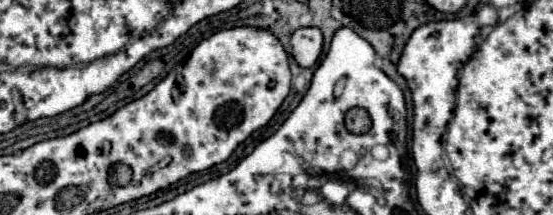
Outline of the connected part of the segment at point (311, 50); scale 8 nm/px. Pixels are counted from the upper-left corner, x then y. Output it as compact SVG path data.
M303 27L291 35L293 59L301 67L313 67L323 49L323 35L317 27Z

